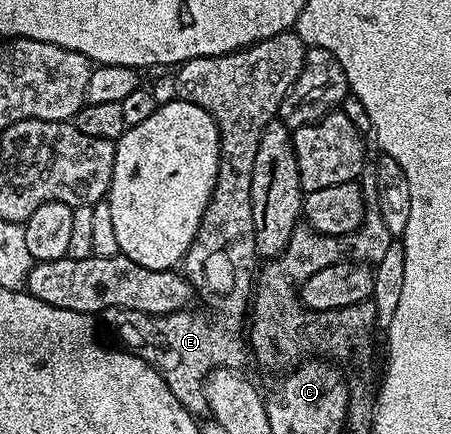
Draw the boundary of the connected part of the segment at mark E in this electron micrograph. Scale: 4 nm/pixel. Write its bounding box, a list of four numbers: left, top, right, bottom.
[103,29,306,417]

